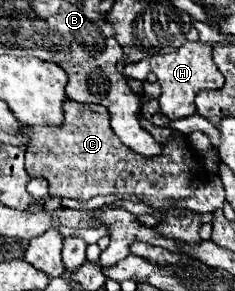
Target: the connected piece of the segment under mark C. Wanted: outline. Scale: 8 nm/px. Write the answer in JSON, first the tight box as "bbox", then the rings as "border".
{"bbox":[24,99,200,207],"border":[[[66,99],[66,103],[64,103],[64,117],[66,117],[66,125],[62,125],[60,129],[56,129],[56,127],[24,127],[26,129],[26,135],[32,139],[32,143],[26,147],[26,173],[30,175],[30,177],[44,177],[48,183],[50,183],[50,193],[52,193],[52,197],[74,197],[74,199],[80,199],[80,201],[86,201],[86,199],[92,199],[92,197],[96,197],[96,195],[106,195],[106,193],[136,193],[144,203],[148,203],[148,205],[152,205],[152,207],[172,207],[172,199],[186,199],[186,197],[190,197],[194,191],[196,191],[196,185],[194,185],[194,181],[192,181],[192,177],[196,175],[196,173],[200,173],[198,169],[200,169],[200,163],[198,163],[198,159],[194,157],[194,153],[192,153],[192,149],[188,147],[188,141],[182,137],[182,139],[178,139],[178,141],[170,141],[170,143],[166,143],[164,145],[164,153],[160,155],[160,157],[140,157],[138,153],[132,153],[126,145],[122,145],[122,141],[112,133],[112,127],[110,127],[110,113],[108,113],[108,109],[104,109],[102,105],[76,105],[76,101],[72,101],[72,99]]]}

